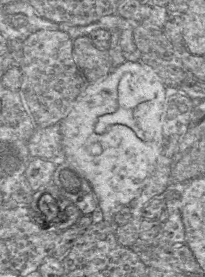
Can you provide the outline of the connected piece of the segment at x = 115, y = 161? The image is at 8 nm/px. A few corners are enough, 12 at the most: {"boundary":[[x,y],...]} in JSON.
{"boundary":[[137,57],[60,123],[104,221],[156,166],[166,87]]}

